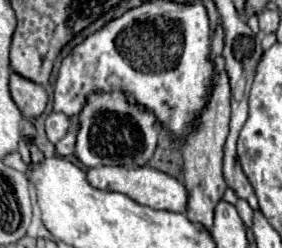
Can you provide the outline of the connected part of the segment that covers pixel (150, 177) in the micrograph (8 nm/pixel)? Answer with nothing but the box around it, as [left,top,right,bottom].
[88,166,188,212]

